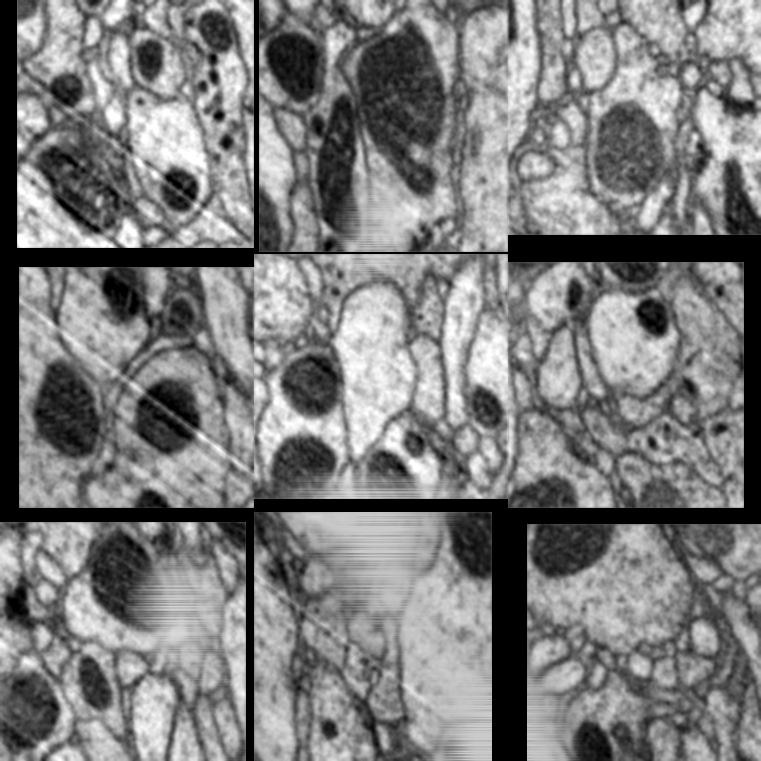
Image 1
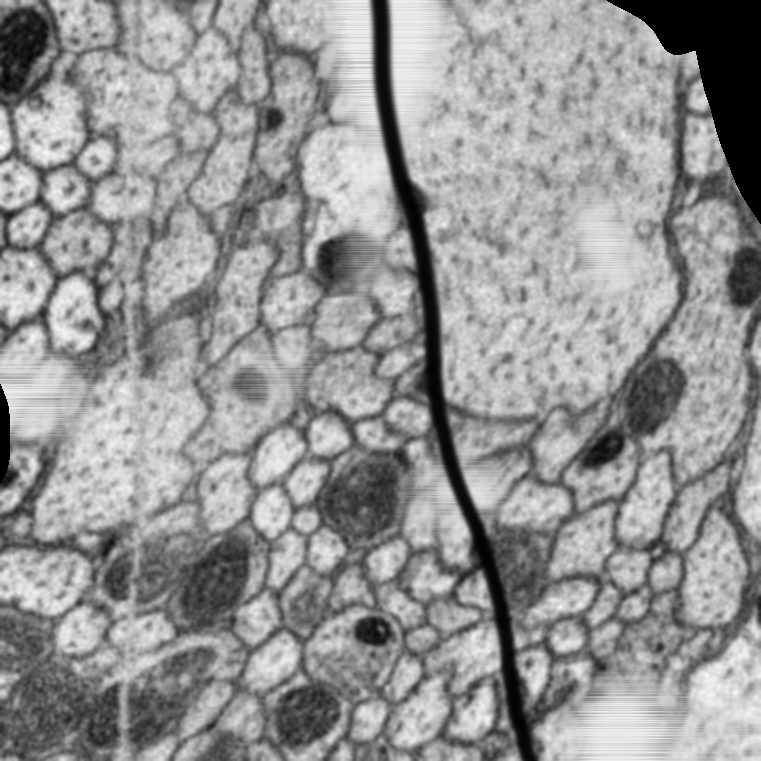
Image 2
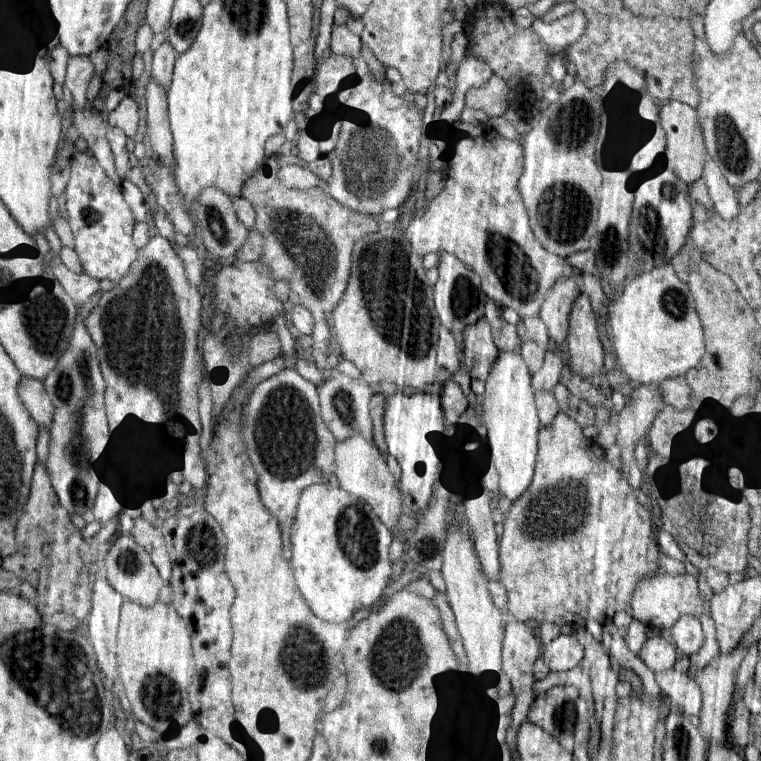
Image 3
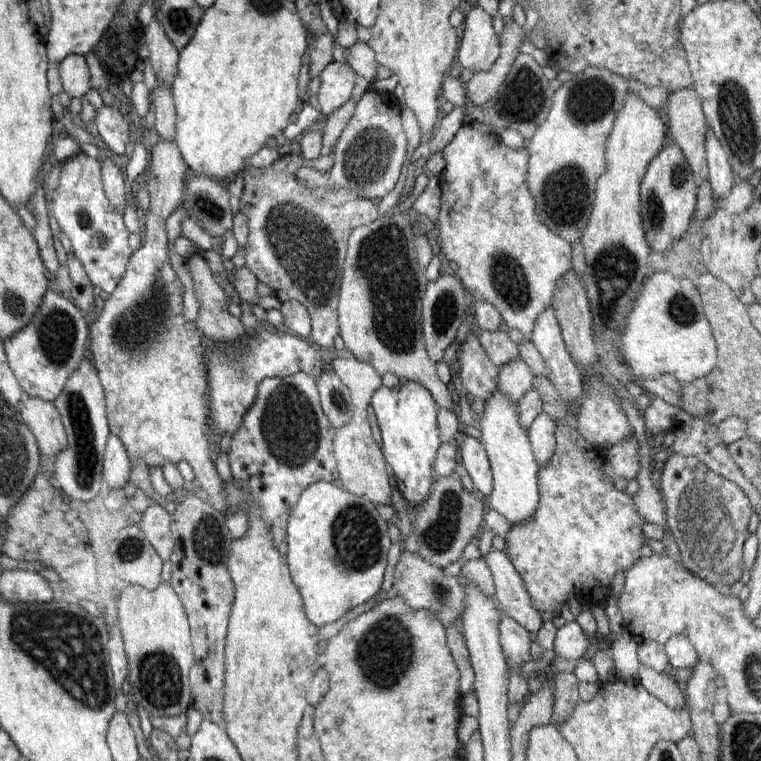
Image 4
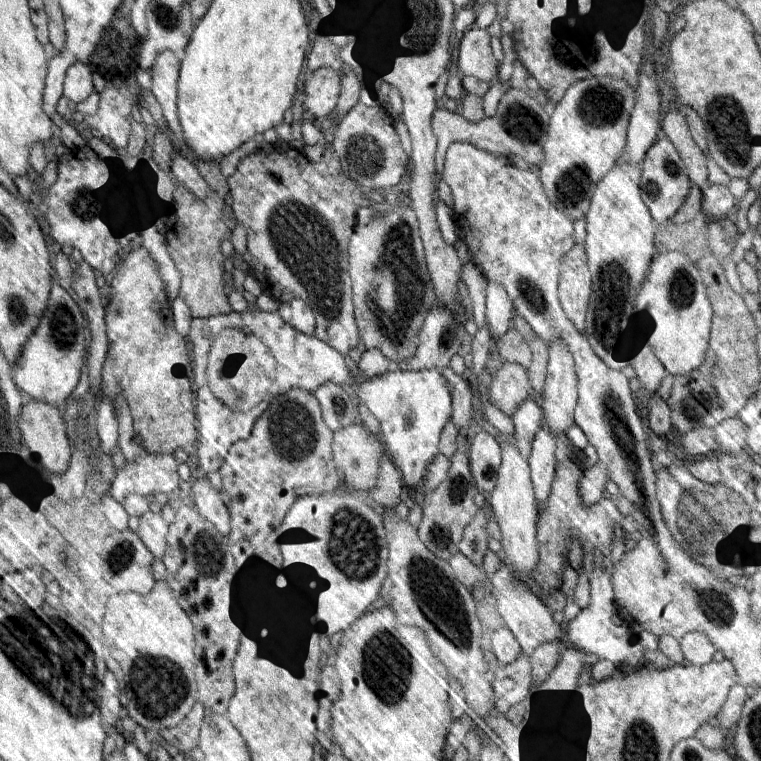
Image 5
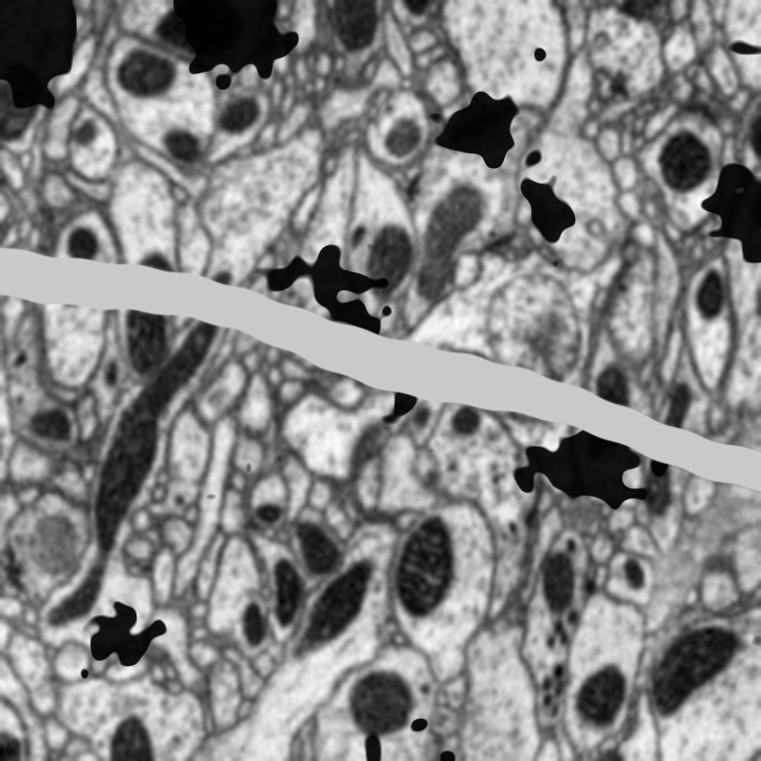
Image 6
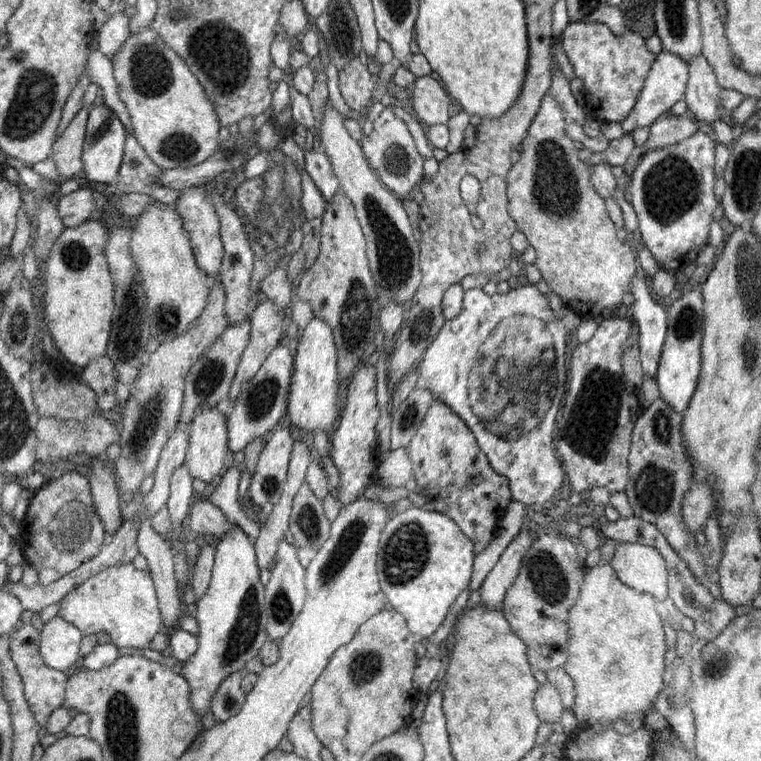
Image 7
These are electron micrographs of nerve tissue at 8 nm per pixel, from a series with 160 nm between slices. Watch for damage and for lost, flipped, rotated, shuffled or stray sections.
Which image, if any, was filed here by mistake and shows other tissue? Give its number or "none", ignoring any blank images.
2

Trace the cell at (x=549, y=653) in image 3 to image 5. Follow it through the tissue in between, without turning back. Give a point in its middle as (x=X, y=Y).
(x=593, y=633)

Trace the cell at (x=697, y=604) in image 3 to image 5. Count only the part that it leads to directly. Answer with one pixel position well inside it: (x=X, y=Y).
(x=516, y=236)

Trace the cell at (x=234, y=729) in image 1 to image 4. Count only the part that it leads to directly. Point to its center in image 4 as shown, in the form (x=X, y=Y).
(x=476, y=461)

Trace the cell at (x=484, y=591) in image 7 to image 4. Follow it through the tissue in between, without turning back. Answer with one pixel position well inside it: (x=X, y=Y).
(x=149, y=357)

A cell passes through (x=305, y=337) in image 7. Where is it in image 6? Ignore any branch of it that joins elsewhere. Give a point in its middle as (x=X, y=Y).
(x=529, y=317)

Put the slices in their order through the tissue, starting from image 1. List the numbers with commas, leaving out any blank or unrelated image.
1, 3, 4, 5, 6, 7

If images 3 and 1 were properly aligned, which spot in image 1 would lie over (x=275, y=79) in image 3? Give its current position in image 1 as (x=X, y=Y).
(x=528, y=60)

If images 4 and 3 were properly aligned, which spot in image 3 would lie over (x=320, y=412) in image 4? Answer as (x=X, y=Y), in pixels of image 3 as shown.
(x=318, y=416)

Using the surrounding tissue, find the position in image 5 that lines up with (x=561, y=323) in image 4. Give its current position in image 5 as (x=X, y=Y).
(x=568, y=316)

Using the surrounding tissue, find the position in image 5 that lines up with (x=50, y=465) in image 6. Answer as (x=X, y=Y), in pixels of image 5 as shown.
(x=691, y=445)

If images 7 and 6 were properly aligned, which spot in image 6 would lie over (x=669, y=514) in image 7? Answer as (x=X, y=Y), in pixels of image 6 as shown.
(x=662, y=526)

